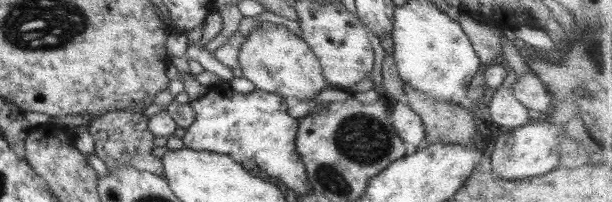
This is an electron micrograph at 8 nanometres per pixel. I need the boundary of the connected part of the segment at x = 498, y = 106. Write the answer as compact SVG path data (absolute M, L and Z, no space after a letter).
M507 78L487 98L489 114L493 122L509 129L526 126L532 121L529 118L529 109L511 94L510 88L514 82L513 78Z

